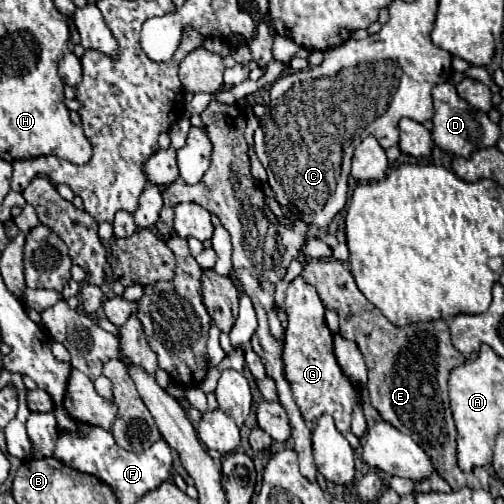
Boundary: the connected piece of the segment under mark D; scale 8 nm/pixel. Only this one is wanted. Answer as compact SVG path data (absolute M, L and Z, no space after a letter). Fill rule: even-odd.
M442 82L432 90L432 98L434 98L434 106L436 106L436 114L434 114L434 130L432 130L432 138L434 144L438 148L442 148L448 154L454 156L464 156L470 158L472 152L482 150L482 148L490 148L496 146L498 138L500 138L500 128L498 124L494 124L486 114L472 110L458 94L454 84L450 82Z

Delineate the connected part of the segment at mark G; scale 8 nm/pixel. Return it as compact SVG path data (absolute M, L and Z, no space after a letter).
M296 276L288 290L286 290L286 310L288 310L288 328L284 332L284 372L286 380L290 382L294 400L304 416L308 428L316 426L316 420L322 414L330 414L336 422L336 428L342 434L350 432L350 418L360 402L360 388L350 382L342 368L336 362L334 348L332 348L332 332L326 326L324 312L326 306L322 304L316 288L308 284L302 276Z

